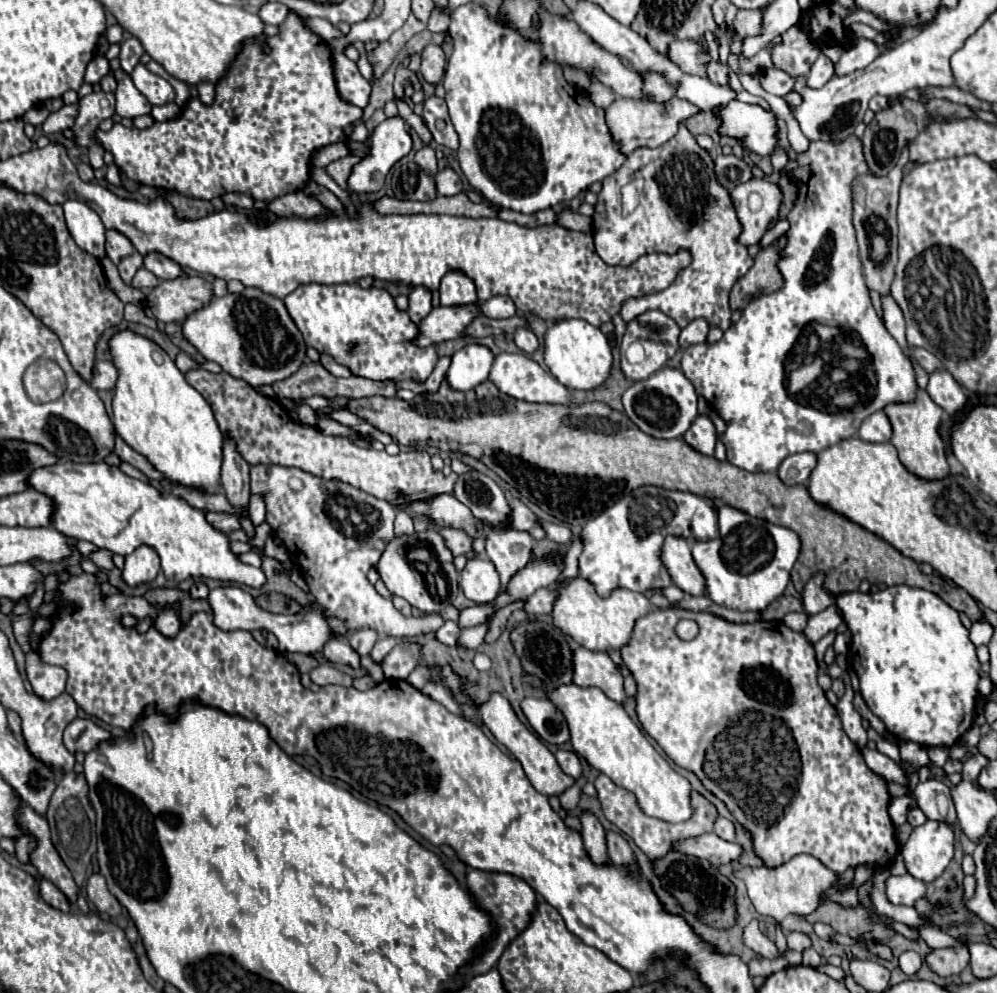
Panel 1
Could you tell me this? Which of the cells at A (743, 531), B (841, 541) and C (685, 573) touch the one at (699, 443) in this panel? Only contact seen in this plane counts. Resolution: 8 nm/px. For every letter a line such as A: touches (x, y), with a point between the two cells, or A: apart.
A: apart
B: touches (695, 449)
C: apart

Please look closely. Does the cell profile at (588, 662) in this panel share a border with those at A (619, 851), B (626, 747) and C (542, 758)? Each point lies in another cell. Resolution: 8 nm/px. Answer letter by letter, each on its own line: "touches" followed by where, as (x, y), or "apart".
A: apart
B: touches (602, 691)
C: apart

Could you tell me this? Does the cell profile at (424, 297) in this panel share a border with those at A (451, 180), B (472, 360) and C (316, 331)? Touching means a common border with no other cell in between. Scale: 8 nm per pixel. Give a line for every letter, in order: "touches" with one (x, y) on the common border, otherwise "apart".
A: apart
B: apart
C: touches (410, 319)

